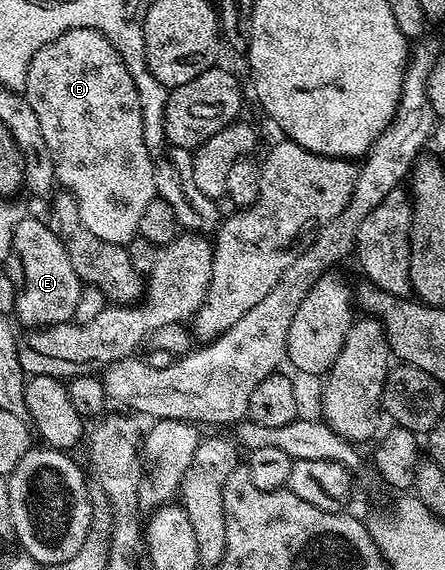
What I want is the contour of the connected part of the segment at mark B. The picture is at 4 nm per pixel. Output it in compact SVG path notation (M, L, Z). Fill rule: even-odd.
M69 29L61 37L54 39L49 45L35 54L33 61L29 61L27 66L27 86L25 88L26 99L33 107L37 115L38 124L41 125L41 133L44 135L45 145L48 146L52 155L52 163L55 166L55 177L58 186L62 190L68 191L75 198L75 204L79 210L79 216L83 222L83 227L93 233L93 237L101 237L101 241L126 245L137 238L141 217L145 214L145 208L149 206L149 201L157 198L155 189L155 163L151 160L149 149L145 145L145 129L141 121L141 101L139 100L139 90L125 65L125 61L113 49L113 45L97 29Z

